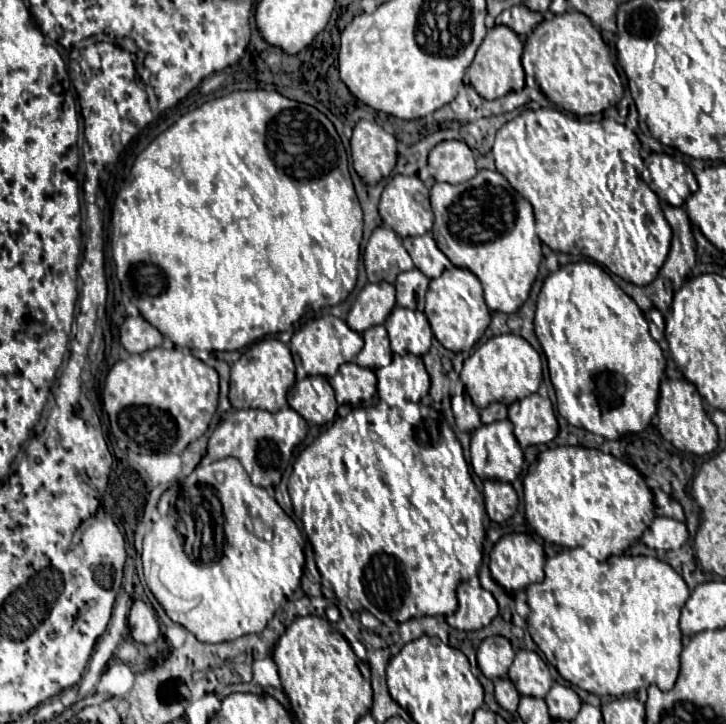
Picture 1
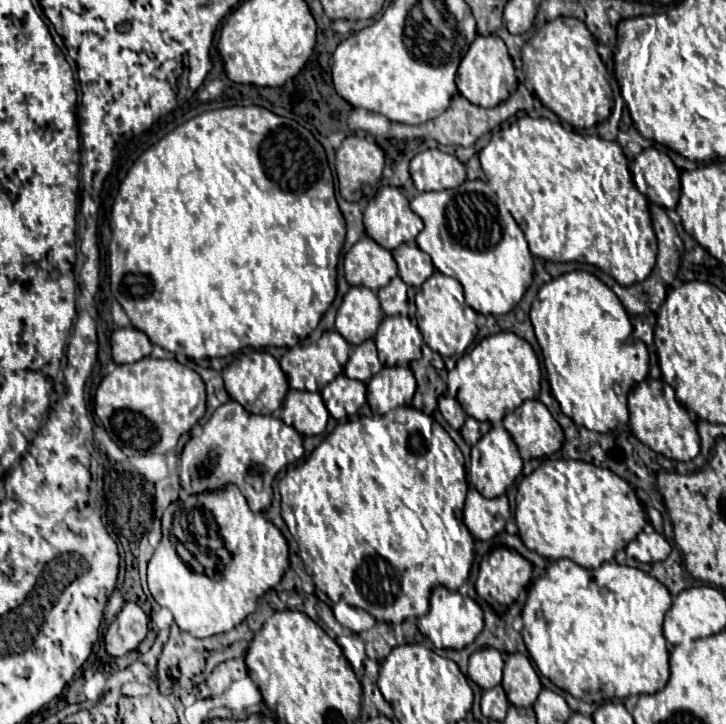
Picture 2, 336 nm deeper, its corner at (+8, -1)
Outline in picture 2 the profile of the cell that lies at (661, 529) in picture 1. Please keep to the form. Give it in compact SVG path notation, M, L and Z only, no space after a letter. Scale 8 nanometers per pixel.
M641 532L631 544L626 547L629 558L641 560L641 562L661 562L669 556L671 546L659 532Z

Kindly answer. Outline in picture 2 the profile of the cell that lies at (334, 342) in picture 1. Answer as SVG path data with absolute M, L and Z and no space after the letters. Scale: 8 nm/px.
M325 332L315 344L298 344L288 349L279 363L290 388L319 392L339 376L343 364L337 356L337 342L343 342L337 332Z

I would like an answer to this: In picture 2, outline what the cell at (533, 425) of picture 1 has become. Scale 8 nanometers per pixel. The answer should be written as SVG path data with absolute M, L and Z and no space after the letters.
M525 400L503 418L503 426L513 436L523 460L551 456L563 444L561 426L539 400Z

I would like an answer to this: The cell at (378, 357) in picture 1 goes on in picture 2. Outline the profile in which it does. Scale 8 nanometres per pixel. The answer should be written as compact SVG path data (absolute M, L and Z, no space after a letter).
M365 340L363 344L353 346L351 358L345 364L345 374L349 378L355 378L355 380L361 380L361 382L367 384L371 380L371 376L375 376L381 368L383 366L381 366L381 362L377 358L375 342L373 340Z

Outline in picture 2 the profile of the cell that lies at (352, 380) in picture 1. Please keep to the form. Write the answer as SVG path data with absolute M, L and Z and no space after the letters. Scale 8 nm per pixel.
M344 373L340 375L344 376L337 376L334 381L321 390L322 398L330 416L337 418L337 420L343 420L348 415L355 414L367 402L366 385L361 381L348 378Z

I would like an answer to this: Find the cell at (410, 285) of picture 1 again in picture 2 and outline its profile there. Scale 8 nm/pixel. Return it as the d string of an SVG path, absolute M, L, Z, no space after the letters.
M395 276L385 288L381 288L377 296L387 316L407 314L413 304L413 290L399 276Z

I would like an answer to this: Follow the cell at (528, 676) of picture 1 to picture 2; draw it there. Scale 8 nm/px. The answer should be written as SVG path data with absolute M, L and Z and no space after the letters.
M509 654L505 658L503 668L503 688L507 694L507 700L513 706L531 706L539 692L541 692L541 680L525 654Z

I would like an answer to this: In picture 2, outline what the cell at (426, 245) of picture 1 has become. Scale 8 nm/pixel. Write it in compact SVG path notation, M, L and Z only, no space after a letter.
M401 244L393 250L393 258L399 266L401 280L405 280L409 286L419 288L435 272L431 258L415 244Z

